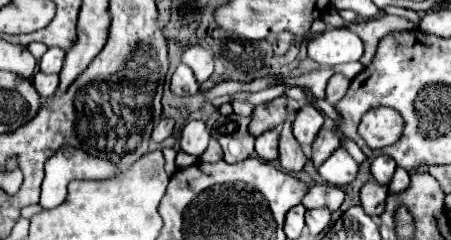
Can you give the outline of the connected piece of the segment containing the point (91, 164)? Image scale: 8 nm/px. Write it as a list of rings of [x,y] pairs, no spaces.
[[[60,148],[60,152],[48,160],[40,204],[46,210],[56,208],[66,200],[66,186],[72,180],[104,180],[116,172],[118,168],[114,164],[108,164],[108,160],[92,158],[76,148]]]

